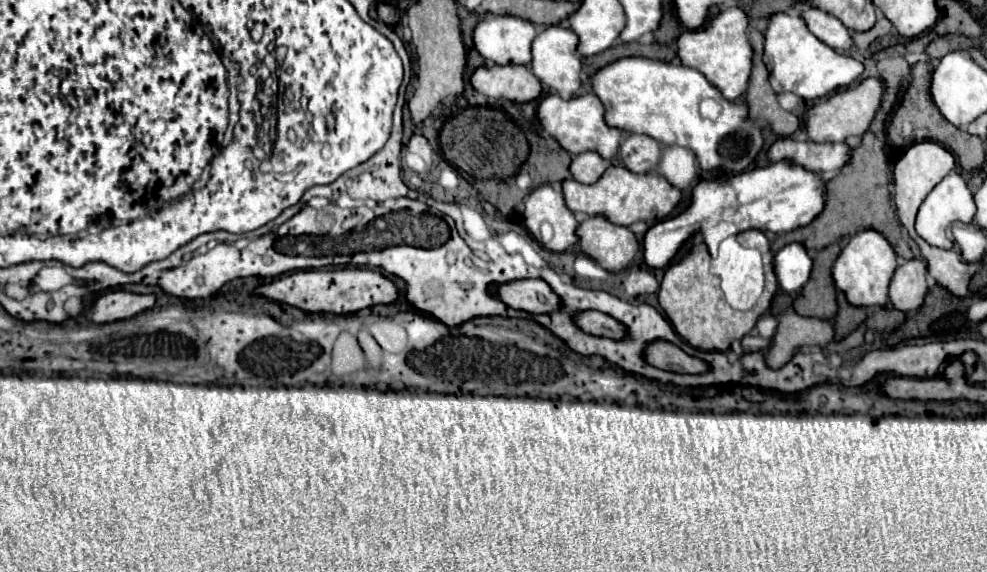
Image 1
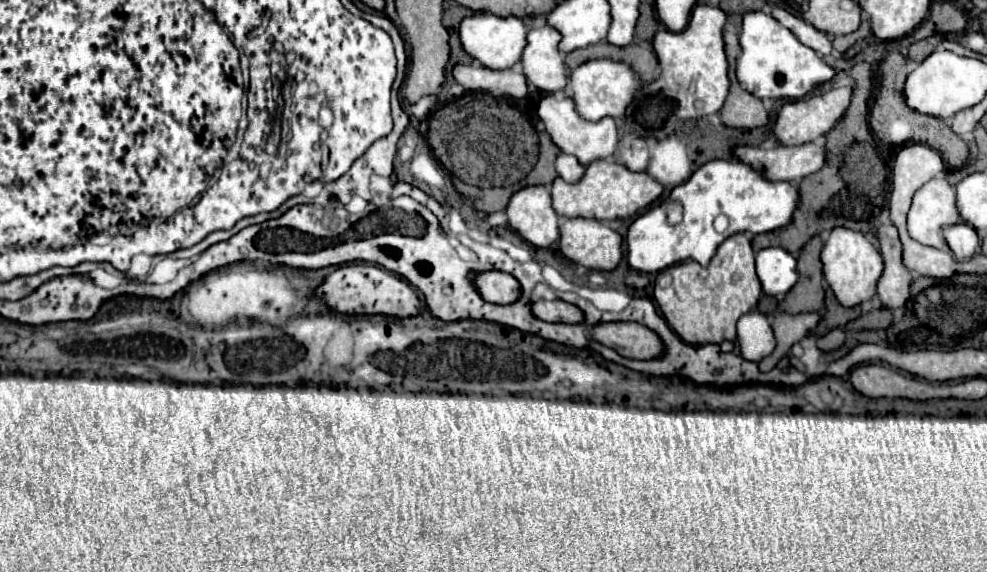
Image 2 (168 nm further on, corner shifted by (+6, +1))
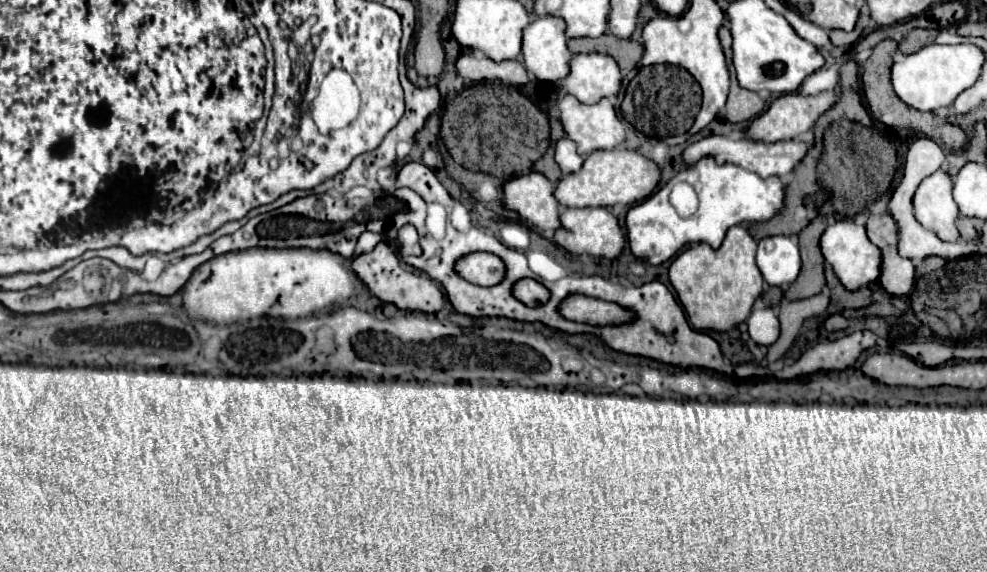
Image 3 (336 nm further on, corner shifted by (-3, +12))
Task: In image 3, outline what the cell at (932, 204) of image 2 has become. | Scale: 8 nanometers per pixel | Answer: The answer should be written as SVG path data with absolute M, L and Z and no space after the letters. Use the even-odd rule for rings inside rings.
M939 169L921 181L913 195L915 219L925 229L935 231L943 241L959 239L959 231L955 227L959 209L951 197L951 187L951 177Z

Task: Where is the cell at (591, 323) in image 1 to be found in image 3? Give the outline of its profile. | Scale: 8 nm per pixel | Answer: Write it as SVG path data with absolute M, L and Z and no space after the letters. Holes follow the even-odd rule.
M519 279L513 285L513 297L519 299L521 303L525 303L527 307L535 307L535 305L543 305L543 301L547 301L549 291L535 279Z

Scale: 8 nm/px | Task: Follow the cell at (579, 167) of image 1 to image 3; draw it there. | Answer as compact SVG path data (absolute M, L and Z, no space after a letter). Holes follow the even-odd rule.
M563 137L563 139L559 139L555 143L555 161L557 161L557 165L559 165L563 175L575 173L583 165L583 157L577 155L575 143L569 137Z

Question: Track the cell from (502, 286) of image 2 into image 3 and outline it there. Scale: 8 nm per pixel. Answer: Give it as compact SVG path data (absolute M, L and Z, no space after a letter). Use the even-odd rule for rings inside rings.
M475 251L475 253L467 253L461 259L457 259L455 271L459 277L463 277L469 283L489 287L489 285L497 285L503 279L505 265L493 253Z

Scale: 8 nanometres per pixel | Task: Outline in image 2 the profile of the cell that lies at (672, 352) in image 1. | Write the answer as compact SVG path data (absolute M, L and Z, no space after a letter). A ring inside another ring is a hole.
M598 324L594 340L614 348L620 356L630 360L654 360L664 356L664 342L660 336L642 324Z

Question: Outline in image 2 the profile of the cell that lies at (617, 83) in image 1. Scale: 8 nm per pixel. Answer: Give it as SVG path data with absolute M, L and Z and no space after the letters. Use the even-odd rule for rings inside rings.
M590 60L582 66L578 66L572 76L570 84L574 90L574 102L576 110L584 120L598 122L606 116L612 118L624 118L626 108L634 102L640 90L648 86L648 80L640 78L628 64L616 62L616 60Z

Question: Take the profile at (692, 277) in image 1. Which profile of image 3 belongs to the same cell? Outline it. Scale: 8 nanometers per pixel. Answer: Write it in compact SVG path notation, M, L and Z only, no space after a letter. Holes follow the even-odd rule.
M733 225L721 247L713 251L713 259L709 259L709 251L705 253L695 247L695 253L691 253L689 247L671 263L669 281L695 329L729 331L749 317L755 299L763 291L763 277L755 263L755 249L757 243L749 231L741 225Z

